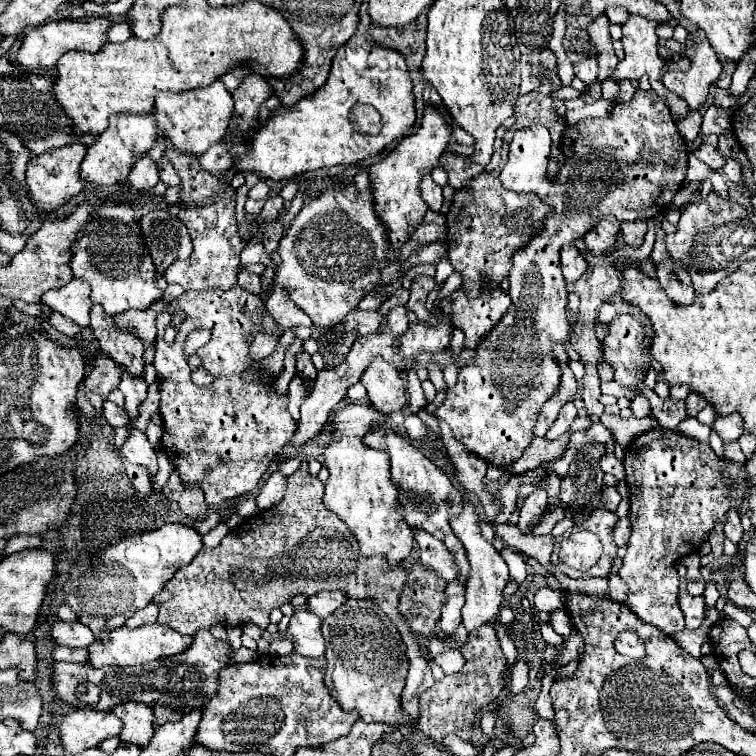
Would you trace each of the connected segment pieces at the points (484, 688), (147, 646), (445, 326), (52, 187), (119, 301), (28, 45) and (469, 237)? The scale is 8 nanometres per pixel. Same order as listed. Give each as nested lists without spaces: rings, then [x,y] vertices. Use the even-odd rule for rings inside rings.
[[[485,624],[479,630],[471,632],[467,644],[461,646],[461,652],[467,660],[463,670],[445,676],[443,680],[437,680],[427,692],[423,692],[419,700],[421,718],[415,728],[435,742],[443,740],[448,734],[455,734],[467,742],[472,742],[475,714],[482,711],[483,706],[493,702],[506,687],[505,670],[508,668],[508,663],[501,652],[499,638],[491,624]]]
[[[145,624],[139,628],[117,628],[109,634],[109,638],[105,642],[95,642],[91,646],[87,646],[89,650],[89,658],[87,662],[93,668],[101,668],[101,666],[137,666],[137,664],[147,664],[153,662],[161,656],[173,656],[183,652],[183,648],[187,648],[187,644],[191,644],[191,636],[179,634],[179,632],[171,632],[169,628],[163,628],[161,624]]]
[[[441,318],[437,324],[411,324],[409,330],[401,336],[401,356],[405,360],[415,358],[419,352],[439,352],[445,350],[451,342],[453,326],[447,318]]]
[[[69,144],[63,148],[55,148],[27,162],[27,186],[31,202],[45,212],[53,212],[53,208],[65,206],[73,196],[77,196],[83,188],[83,180],[79,180],[79,164],[85,156],[81,144]]]
[[[107,200],[107,202],[103,202],[103,204],[101,204],[101,206],[99,206],[99,208],[97,208],[97,210],[95,210],[95,214],[93,214],[93,218],[91,218],[91,220],[89,220],[89,222],[87,222],[87,226],[85,226],[85,230],[83,230],[83,232],[79,232],[79,236],[77,236],[77,240],[75,240],[75,244],[73,244],[73,256],[71,256],[71,270],[73,270],[73,276],[75,276],[75,278],[85,278],[85,280],[87,280],[87,282],[89,282],[89,284],[91,284],[91,288],[93,288],[93,292],[91,292],[91,302],[93,302],[93,304],[101,304],[101,306],[103,306],[103,310],[105,310],[105,312],[107,312],[107,314],[109,314],[109,316],[117,316],[117,314],[121,314],[121,312],[125,312],[125,310],[131,310],[131,308],[133,308],[133,310],[147,310],[147,308],[149,308],[149,306],[151,306],[151,304],[153,304],[153,302],[157,302],[157,300],[161,300],[161,298],[163,298],[163,290],[161,290],[161,288],[157,288],[157,284],[155,284],[155,280],[153,280],[153,276],[155,276],[155,266],[153,266],[153,264],[151,264],[151,256],[147,256],[147,246],[145,246],[145,244],[143,244],[143,240],[141,240],[141,236],[139,236],[139,226],[137,226],[137,220],[135,220],[135,210],[133,210],[133,206],[131,206],[131,204],[129,204],[129,202],[121,202],[121,204],[117,204],[117,202],[109,202],[109,200]],[[129,232],[133,232],[133,234],[131,234],[131,238],[133,238],[133,244],[123,244],[123,242],[125,242],[125,240],[129,240]]]
[[[91,18],[91,22],[86,20],[66,19],[61,21],[50,21],[43,26],[31,28],[25,32],[19,52],[17,52],[17,64],[29,70],[51,70],[57,66],[59,56],[63,56],[69,50],[81,50],[81,52],[99,52],[99,48],[107,42],[105,32],[113,22],[109,18]]]
[[[504,140],[501,150],[502,161],[495,172],[479,174],[455,192],[453,206],[447,214],[447,254],[453,270],[463,276],[463,290],[467,298],[479,298],[477,286],[497,288],[503,278],[509,276],[511,256],[515,248],[521,248],[539,232],[547,206],[532,192],[520,193],[503,188],[499,174],[508,160],[509,142]]]

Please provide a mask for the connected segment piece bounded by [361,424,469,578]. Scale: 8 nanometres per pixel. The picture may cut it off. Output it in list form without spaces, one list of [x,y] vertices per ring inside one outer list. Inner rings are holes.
[[[383,424],[367,430],[367,434],[361,440],[369,448],[375,448],[375,450],[389,454],[389,458],[391,458],[391,482],[395,484],[395,488],[399,492],[399,506],[401,506],[399,512],[401,512],[401,516],[405,516],[405,522],[411,524],[411,528],[421,528],[421,530],[429,532],[431,536],[435,536],[437,540],[441,540],[445,544],[445,548],[455,556],[455,560],[459,564],[459,576],[469,578],[467,552],[463,552],[459,538],[455,538],[455,534],[451,532],[451,526],[449,526],[449,518],[459,514],[459,500],[461,500],[461,494],[451,484],[451,480],[419,448],[415,448],[407,438],[399,436],[395,430],[387,428]]]

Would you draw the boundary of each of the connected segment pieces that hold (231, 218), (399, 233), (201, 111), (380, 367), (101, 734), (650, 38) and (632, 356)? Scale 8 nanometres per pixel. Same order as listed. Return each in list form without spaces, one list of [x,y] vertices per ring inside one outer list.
[[[217,200],[199,208],[181,208],[179,218],[187,224],[193,252],[187,260],[177,260],[167,268],[165,278],[169,284],[181,284],[185,290],[207,290],[207,288],[233,288],[237,286],[239,254],[245,240],[239,234],[239,224],[235,218],[235,200]]]
[[[425,106],[419,132],[415,132],[415,136],[403,138],[389,156],[385,156],[379,164],[369,166],[375,214],[385,224],[389,246],[395,252],[401,250],[401,246],[411,240],[411,234],[423,222],[427,204],[423,204],[423,198],[419,196],[419,182],[423,180],[425,174],[431,174],[431,170],[439,166],[439,158],[447,150],[449,138],[451,138],[451,128],[449,124],[445,124],[445,116],[439,112],[439,108]]]
[[[221,80],[191,92],[159,92],[155,98],[155,118],[163,136],[185,156],[201,156],[211,144],[221,142],[227,136],[231,112],[233,100]]]
[[[383,358],[375,360],[361,376],[361,384],[367,388],[367,396],[377,412],[385,416],[403,410],[407,404],[407,390],[403,378]]]
[[[79,708],[63,716],[61,744],[67,752],[83,752],[99,746],[105,738],[119,734],[119,720],[111,712],[99,712],[93,708]]]
[[[629,14],[627,22],[621,26],[623,28],[623,50],[625,58],[617,64],[613,70],[613,78],[619,76],[627,80],[639,80],[643,74],[649,76],[651,88],[663,96],[667,88],[659,82],[659,76],[663,74],[663,68],[667,66],[661,56],[657,54],[657,22],[647,20],[637,14]]]
[[[617,316],[603,340],[603,362],[615,368],[613,380],[621,386],[635,386],[643,380],[643,352],[647,348],[645,328],[633,316]]]

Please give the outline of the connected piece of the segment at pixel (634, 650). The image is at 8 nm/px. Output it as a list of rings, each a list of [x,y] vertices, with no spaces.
[[[623,632],[615,640],[615,650],[629,658],[643,658],[645,656],[645,642],[637,636],[637,632]]]

